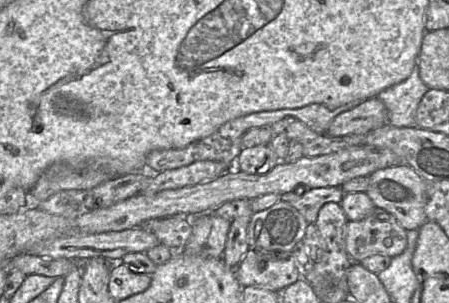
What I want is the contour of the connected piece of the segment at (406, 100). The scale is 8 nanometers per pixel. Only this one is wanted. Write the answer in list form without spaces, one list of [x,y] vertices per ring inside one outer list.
[[[416,64],[407,79],[381,91],[377,98],[386,107],[388,123],[394,127],[417,127],[416,111],[428,90],[428,86],[420,78]]]

